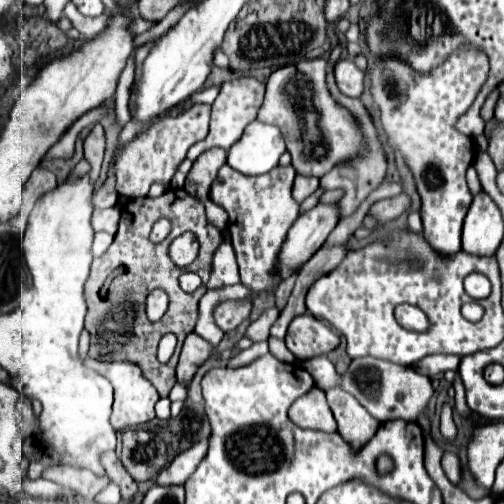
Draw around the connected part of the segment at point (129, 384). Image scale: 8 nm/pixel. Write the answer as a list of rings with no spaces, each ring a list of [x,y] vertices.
[[[86,358],[84,364],[98,372],[100,376],[108,378],[112,388],[114,388],[114,404],[112,404],[112,416],[110,416],[110,424],[114,430],[126,430],[130,426],[138,426],[138,424],[146,424],[154,418],[154,404],[158,402],[158,392],[156,388],[144,380],[140,368],[132,362],[100,362],[100,360],[92,360],[92,358]]]

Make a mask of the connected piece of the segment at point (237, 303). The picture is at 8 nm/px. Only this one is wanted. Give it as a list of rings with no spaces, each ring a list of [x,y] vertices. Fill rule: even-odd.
[[[234,300],[234,302],[220,304],[214,312],[214,318],[216,318],[216,324],[224,332],[228,332],[228,330],[234,330],[240,322],[244,322],[250,316],[250,310],[252,310],[250,300]]]

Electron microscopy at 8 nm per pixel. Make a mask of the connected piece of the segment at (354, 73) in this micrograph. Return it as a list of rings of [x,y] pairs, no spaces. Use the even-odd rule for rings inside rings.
[[[350,58],[338,60],[338,64],[334,68],[334,74],[336,74],[338,88],[346,96],[352,96],[352,98],[362,96],[362,92],[364,92],[364,72],[358,70],[356,64]]]

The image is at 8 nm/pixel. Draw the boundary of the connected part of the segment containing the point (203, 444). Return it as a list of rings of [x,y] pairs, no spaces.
[[[200,440],[198,444],[194,444],[192,448],[188,448],[186,452],[178,454],[168,468],[164,468],[158,478],[156,484],[160,486],[176,486],[176,484],[184,484],[188,480],[188,476],[198,468],[200,460],[206,456],[206,448],[208,448],[208,440]]]

